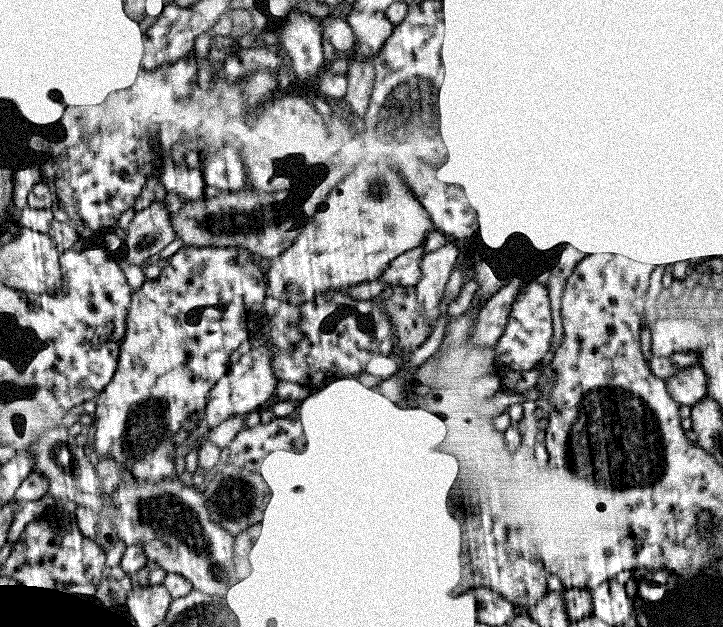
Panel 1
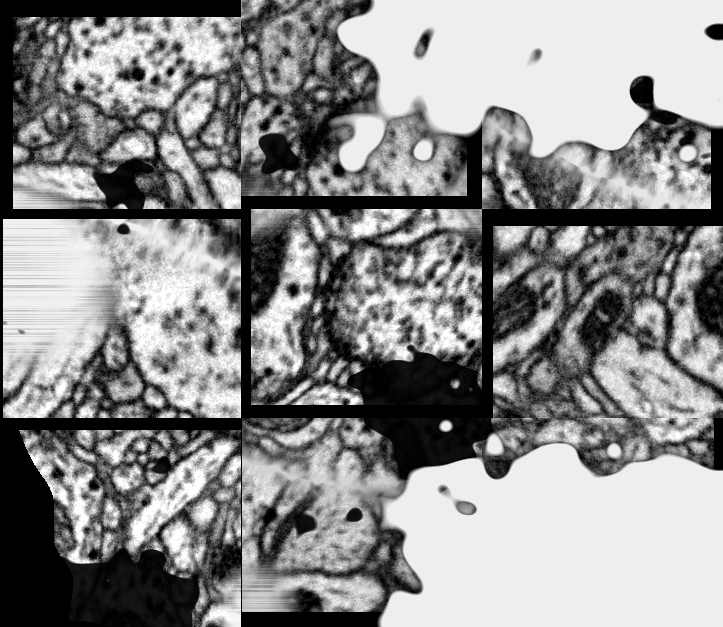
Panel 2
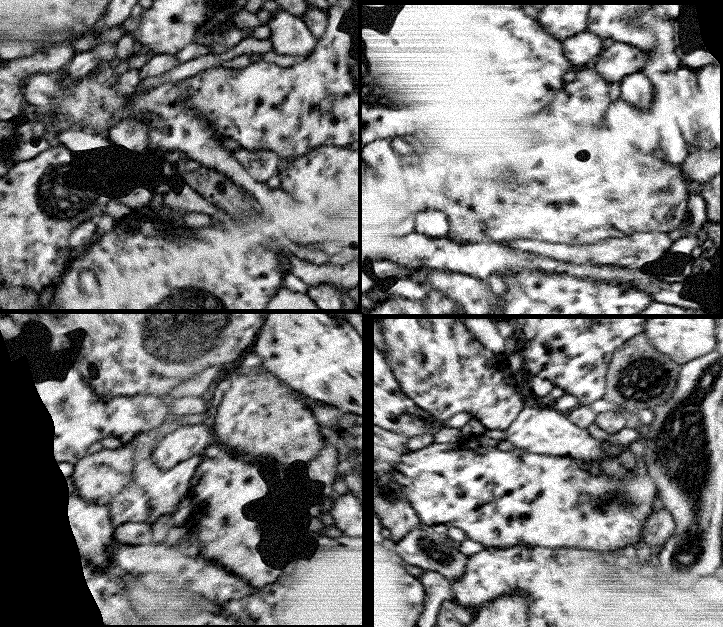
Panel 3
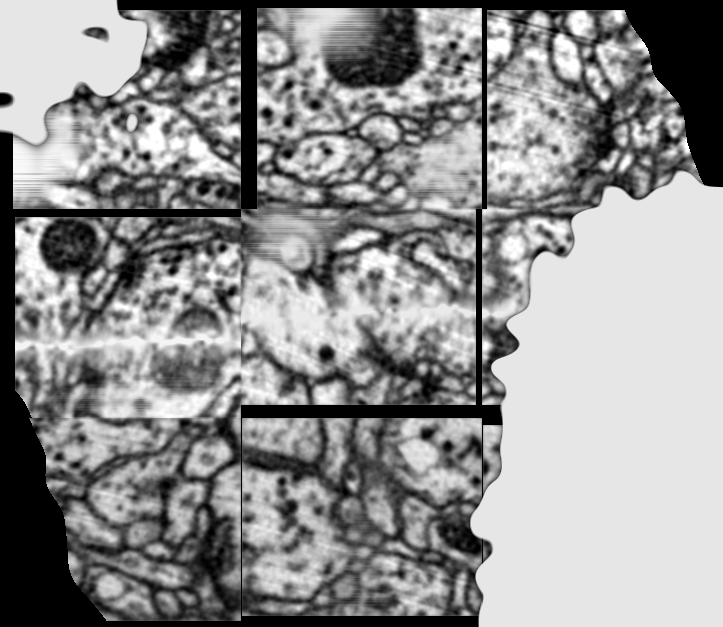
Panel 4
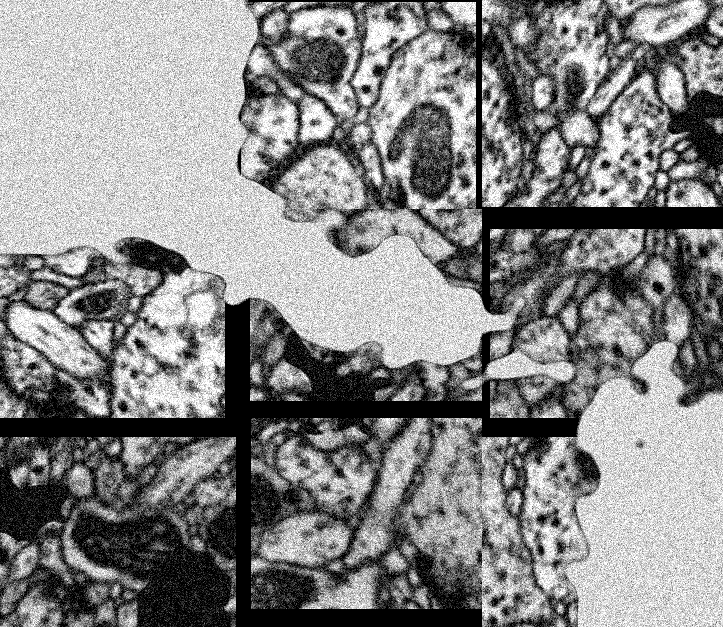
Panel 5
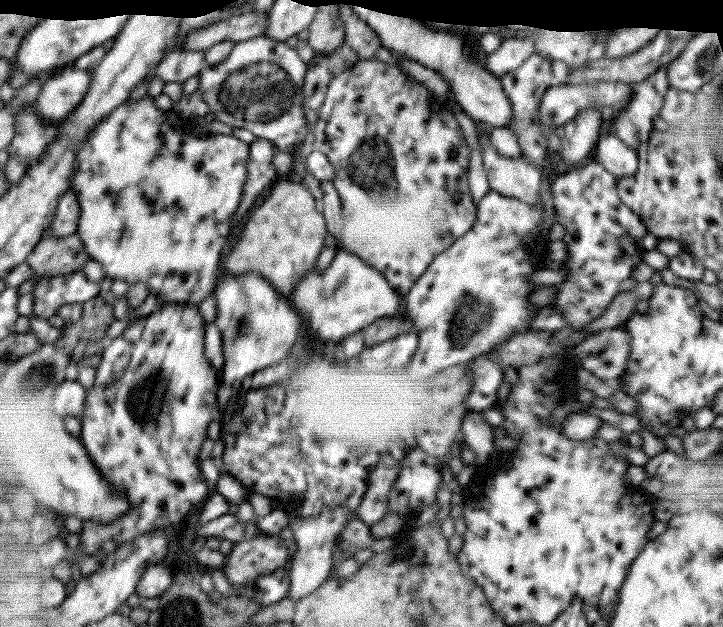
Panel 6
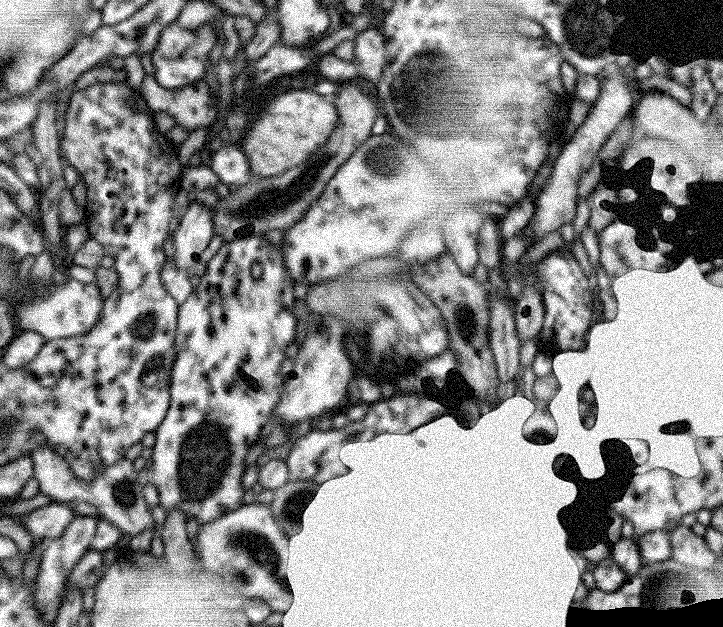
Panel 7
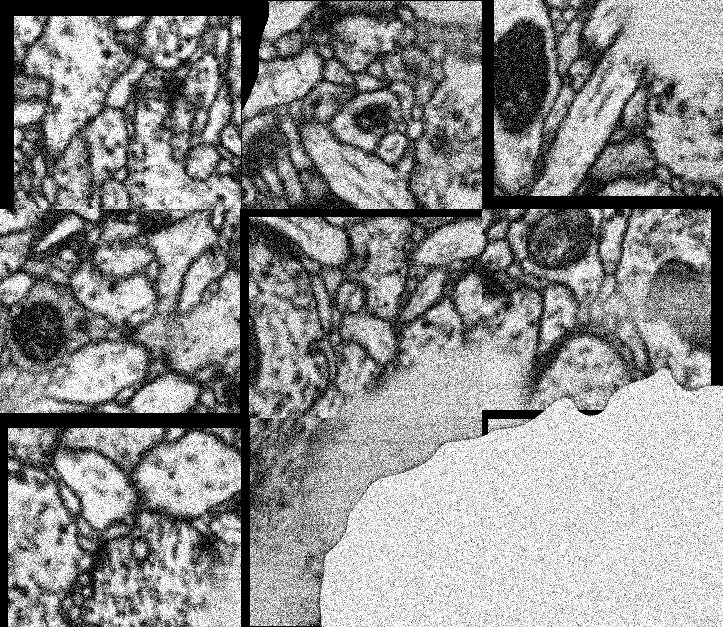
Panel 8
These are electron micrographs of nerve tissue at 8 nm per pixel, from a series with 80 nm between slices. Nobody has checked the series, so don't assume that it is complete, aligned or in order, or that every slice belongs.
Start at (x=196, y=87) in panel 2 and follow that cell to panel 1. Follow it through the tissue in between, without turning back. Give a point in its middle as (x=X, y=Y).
(x=612, y=605)

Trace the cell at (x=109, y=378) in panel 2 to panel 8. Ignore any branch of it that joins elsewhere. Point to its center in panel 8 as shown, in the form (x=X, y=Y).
(x=630, y=157)

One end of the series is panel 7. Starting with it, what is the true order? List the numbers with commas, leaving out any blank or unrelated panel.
7, 1, 3, 4, 5, 8, 6, 2

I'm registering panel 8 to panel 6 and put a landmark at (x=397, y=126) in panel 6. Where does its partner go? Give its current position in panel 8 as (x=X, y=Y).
(x=697, y=248)

